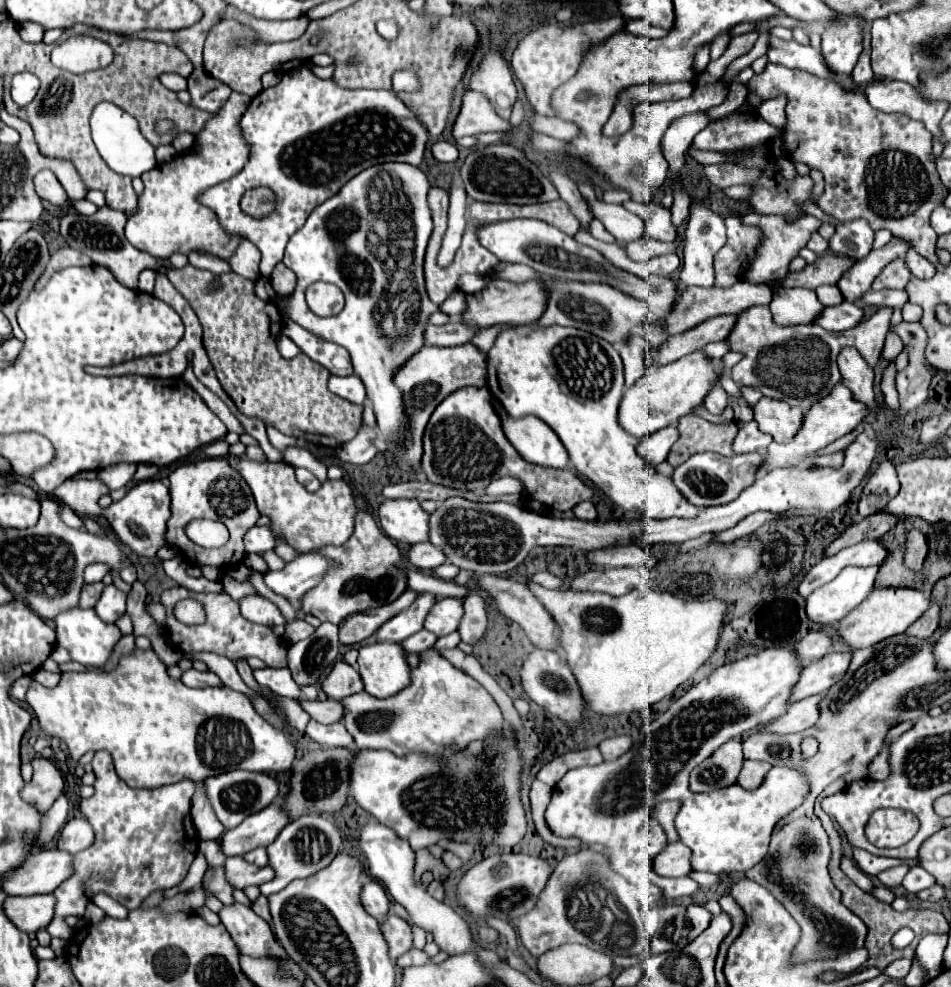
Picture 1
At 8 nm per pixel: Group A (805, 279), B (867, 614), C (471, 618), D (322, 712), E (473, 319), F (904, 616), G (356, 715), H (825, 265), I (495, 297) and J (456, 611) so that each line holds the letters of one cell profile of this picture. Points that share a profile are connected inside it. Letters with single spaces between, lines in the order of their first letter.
A H
B F
C
D
E I
G
J

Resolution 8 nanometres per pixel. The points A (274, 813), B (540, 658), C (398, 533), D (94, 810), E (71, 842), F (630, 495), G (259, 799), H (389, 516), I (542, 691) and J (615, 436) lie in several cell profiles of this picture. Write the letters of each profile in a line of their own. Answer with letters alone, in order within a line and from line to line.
A
B I
C H
D
E
F J
G

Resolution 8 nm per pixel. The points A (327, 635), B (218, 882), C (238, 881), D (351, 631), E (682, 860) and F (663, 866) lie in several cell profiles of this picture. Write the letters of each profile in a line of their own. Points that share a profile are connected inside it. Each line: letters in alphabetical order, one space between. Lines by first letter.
A
B
C
D
E F

